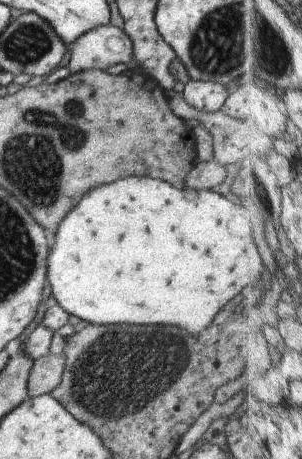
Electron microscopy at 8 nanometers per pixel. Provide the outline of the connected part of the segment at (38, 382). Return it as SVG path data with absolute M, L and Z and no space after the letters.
M49 353L35 360L28 376L28 396L33 398L50 393L61 382L65 363L64 353Z

